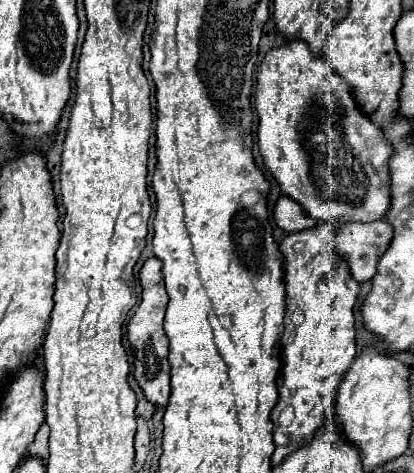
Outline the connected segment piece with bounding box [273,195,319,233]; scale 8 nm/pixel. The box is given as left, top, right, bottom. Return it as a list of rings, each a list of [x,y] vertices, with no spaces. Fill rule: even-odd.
[[[281,195],[275,203],[275,211],[273,211],[273,217],[275,217],[275,223],[281,231],[285,233],[295,233],[295,231],[303,231],[303,229],[311,229],[311,227],[317,227],[319,221],[315,219],[309,219],[303,211],[301,211],[301,205],[295,203],[293,199]]]

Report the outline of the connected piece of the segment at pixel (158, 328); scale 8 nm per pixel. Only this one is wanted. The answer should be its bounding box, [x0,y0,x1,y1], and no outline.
[129,257,171,407]

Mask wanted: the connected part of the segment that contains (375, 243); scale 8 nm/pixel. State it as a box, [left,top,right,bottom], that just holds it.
[333,219,394,281]

